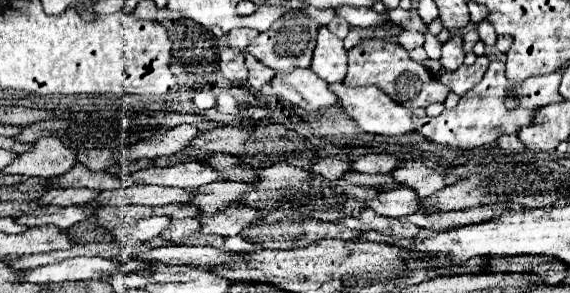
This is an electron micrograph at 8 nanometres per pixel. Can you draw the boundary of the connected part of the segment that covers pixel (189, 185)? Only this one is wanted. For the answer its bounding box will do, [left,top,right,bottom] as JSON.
[134,161,222,189]

